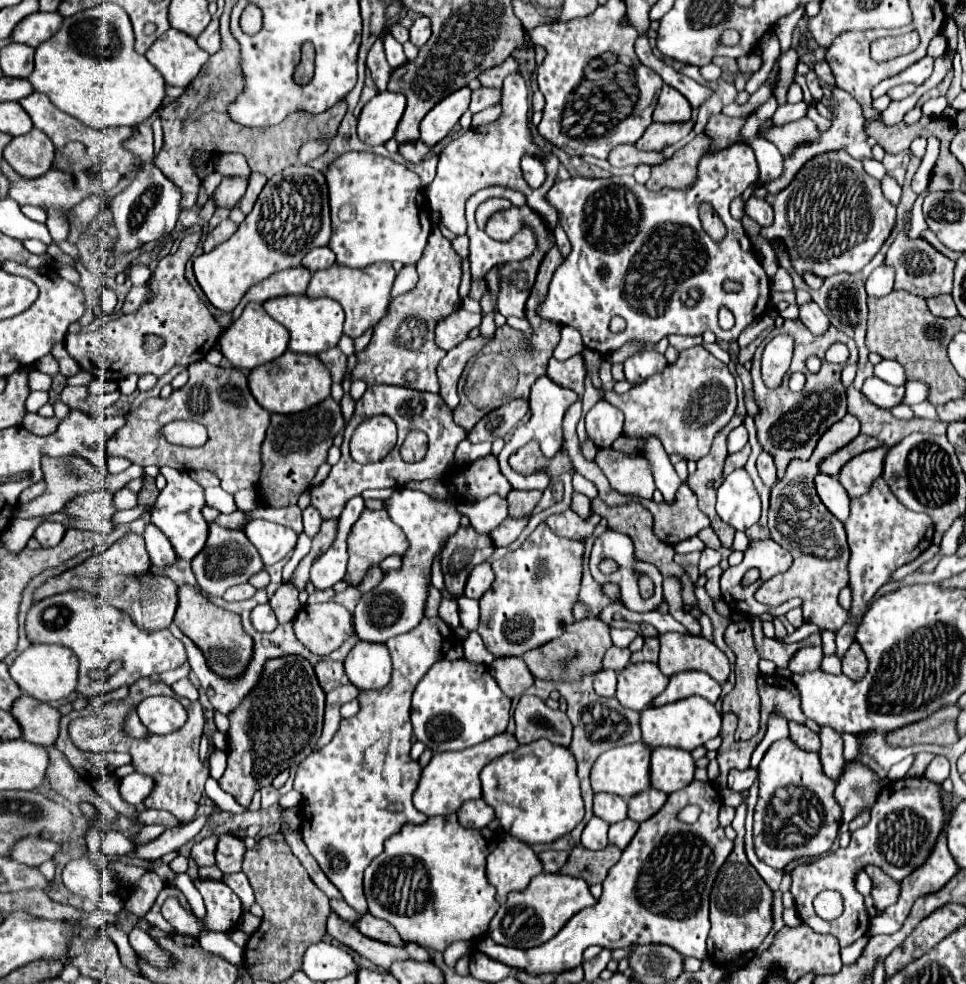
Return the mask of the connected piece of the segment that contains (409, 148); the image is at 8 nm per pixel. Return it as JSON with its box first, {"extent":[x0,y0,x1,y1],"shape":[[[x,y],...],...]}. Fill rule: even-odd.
{"extent":[399,139,429,163],"shape":[[[417,139],[417,141],[407,141],[407,143],[401,143],[399,145],[399,153],[407,159],[407,161],[413,161],[413,163],[419,163],[425,155],[427,155],[429,147]]]}

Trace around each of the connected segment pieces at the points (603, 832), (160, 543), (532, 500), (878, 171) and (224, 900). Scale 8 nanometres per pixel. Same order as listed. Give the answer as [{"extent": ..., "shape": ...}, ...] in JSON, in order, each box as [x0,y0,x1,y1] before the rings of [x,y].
[{"extent":[581,817,609,849],"shape":[[[593,817],[585,829],[583,829],[583,835],[581,835],[581,845],[587,847],[587,849],[603,849],[607,847],[607,829],[609,829],[609,823],[605,823],[603,819],[599,817]]]},{"extent":[145,525,175,567],"shape":[[[147,525],[145,543],[147,543],[151,563],[155,567],[167,567],[167,565],[175,563],[175,551],[173,551],[171,543],[165,539],[165,535],[155,525]]]},{"extent":[507,489,541,517],"shape":[[[511,489],[511,493],[507,495],[507,501],[509,501],[509,515],[515,517],[515,515],[531,515],[531,511],[535,509],[537,501],[541,499],[541,491],[517,491],[517,489]]]},{"extent":[862,159,886,181],"shape":[[[863,159],[862,160],[865,171],[879,181],[886,175],[886,170],[883,164],[876,160]]]},{"extent":[195,879,243,931],"shape":[[[197,879],[195,887],[205,899],[207,915],[205,915],[205,927],[209,931],[231,931],[237,927],[239,917],[243,915],[239,897],[223,883],[223,881],[211,881],[211,879]]]}]

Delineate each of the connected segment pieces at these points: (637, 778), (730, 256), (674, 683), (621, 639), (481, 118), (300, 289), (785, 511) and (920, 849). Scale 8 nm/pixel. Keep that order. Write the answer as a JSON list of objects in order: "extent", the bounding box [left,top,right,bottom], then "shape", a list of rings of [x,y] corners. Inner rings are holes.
[{"extent":[591,743,651,799],"shape":[[[645,743],[615,747],[599,755],[591,769],[591,787],[595,793],[615,793],[629,799],[651,787],[649,763],[651,749]]]},{"extent":[537,145,769,385],"shape":[[[735,145],[727,151],[721,151],[719,155],[705,155],[699,163],[697,183],[689,191],[671,191],[671,189],[649,191],[645,185],[639,185],[631,175],[607,177],[607,179],[571,177],[567,181],[555,183],[549,189],[546,199],[549,199],[555,205],[555,209],[561,213],[563,229],[571,241],[571,255],[555,271],[547,297],[537,307],[537,315],[557,325],[575,327],[581,333],[585,347],[601,355],[617,351],[623,343],[631,339],[641,339],[647,345],[647,349],[625,361],[625,377],[631,385],[639,385],[667,367],[665,357],[653,351],[651,345],[671,333],[683,333],[695,337],[695,335],[703,335],[705,331],[713,331],[717,343],[737,341],[741,331],[767,311],[767,303],[769,303],[769,293],[761,295],[763,293],[761,277],[767,277],[767,273],[761,267],[761,263],[755,259],[753,245],[741,221],[733,219],[729,213],[729,203],[757,179],[757,171],[759,169],[753,149],[749,145]],[[703,203],[713,205],[713,209],[727,227],[727,235],[721,241],[713,241],[701,227],[699,205]],[[675,233],[677,233],[677,267],[671,257],[675,245]],[[727,279],[739,281],[743,285],[741,291],[725,293],[721,285]],[[723,305],[735,315],[735,327],[731,331],[723,331],[717,325],[717,313]],[[615,315],[625,319],[625,329],[621,333],[613,333],[609,329],[609,323]]]},{"extent":[651,671,721,707],"shape":[[[685,671],[685,673],[677,673],[671,677],[667,689],[651,703],[653,707],[661,707],[691,695],[701,695],[707,701],[715,703],[721,695],[721,685],[707,673],[699,673],[699,671]]]},{"extent":[611,629,637,647],"shape":[[[611,629],[611,639],[613,639],[613,645],[617,645],[617,647],[629,647],[629,643],[635,637],[637,637],[637,633],[631,629]]]},{"extent":[473,107,501,127],"shape":[[[491,107],[491,109],[485,109],[485,111],[481,111],[481,113],[475,113],[475,115],[473,115],[473,127],[489,125],[489,123],[493,123],[499,115],[501,115],[501,107]]]},{"extent":[232,267,311,321],"shape":[[[295,267],[295,269],[285,269],[279,273],[273,273],[269,279],[263,283],[253,285],[247,295],[241,299],[239,305],[232,311],[233,321],[237,320],[247,303],[265,303],[271,297],[281,297],[281,295],[303,295],[307,285],[311,281],[311,271],[305,267]]]},{"extent":[755,415,859,633],"shape":[[[845,415],[831,429],[825,431],[825,435],[819,439],[807,463],[791,463],[787,475],[779,483],[775,483],[771,491],[769,531],[771,531],[771,539],[793,555],[793,565],[787,573],[765,581],[755,593],[755,599],[767,605],[779,605],[789,597],[801,597],[803,621],[817,625],[821,631],[833,631],[833,633],[837,633],[847,621],[847,613],[839,607],[837,595],[843,587],[849,585],[849,573],[847,573],[849,545],[843,523],[837,517],[833,517],[819,501],[813,485],[813,477],[819,473],[817,465],[819,459],[823,459],[823,455],[831,455],[839,451],[839,447],[845,447],[857,435],[859,435],[859,421],[853,415]]]},{"extent":[791,777,947,947],"shape":[[[905,777],[887,783],[879,791],[879,799],[871,809],[871,821],[865,827],[851,833],[851,843],[847,849],[837,849],[833,855],[821,857],[807,867],[801,865],[793,869],[791,895],[795,899],[795,907],[801,921],[807,923],[815,933],[835,935],[841,947],[851,945],[853,941],[857,941],[861,935],[869,931],[869,915],[863,905],[863,895],[857,893],[853,883],[855,873],[865,865],[875,865],[883,869],[887,875],[895,877],[897,881],[905,879],[911,871],[915,871],[915,867],[919,867],[919,863],[923,863],[923,859],[927,859],[935,839],[939,837],[939,831],[943,831],[945,825],[947,825],[947,817],[943,815],[941,795],[935,783],[931,783],[925,777],[919,779]],[[825,889],[839,891],[845,901],[845,911],[841,913],[841,917],[833,921],[823,921],[813,911],[813,899]]]}]

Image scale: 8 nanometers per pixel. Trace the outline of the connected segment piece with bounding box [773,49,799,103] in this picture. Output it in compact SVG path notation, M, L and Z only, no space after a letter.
M789 49L785 55L781 55L779 59L779 81L775 85L775 91L773 91L773 97L777 99L777 103L785 103L787 101L787 91L793 83L793 73L795 73L795 67L797 67L797 51L795 49Z

